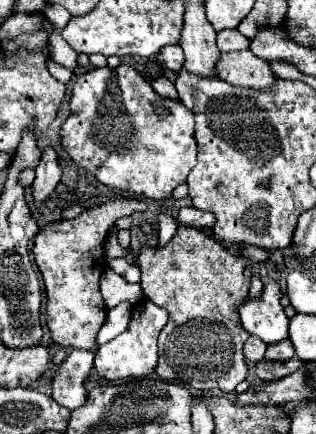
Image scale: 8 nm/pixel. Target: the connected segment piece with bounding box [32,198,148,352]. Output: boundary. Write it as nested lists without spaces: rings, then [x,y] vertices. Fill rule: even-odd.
[[[143,199],[112,200],[98,208],[86,210],[72,220],[52,222],[36,234],[32,252],[44,278],[48,298],[46,324],[56,346],[90,352],[98,350],[96,336],[107,315],[107,308],[100,294],[100,274],[108,266],[108,262],[104,260],[104,242],[108,238],[108,230],[118,218],[130,216],[134,212],[144,212],[147,207]]]

